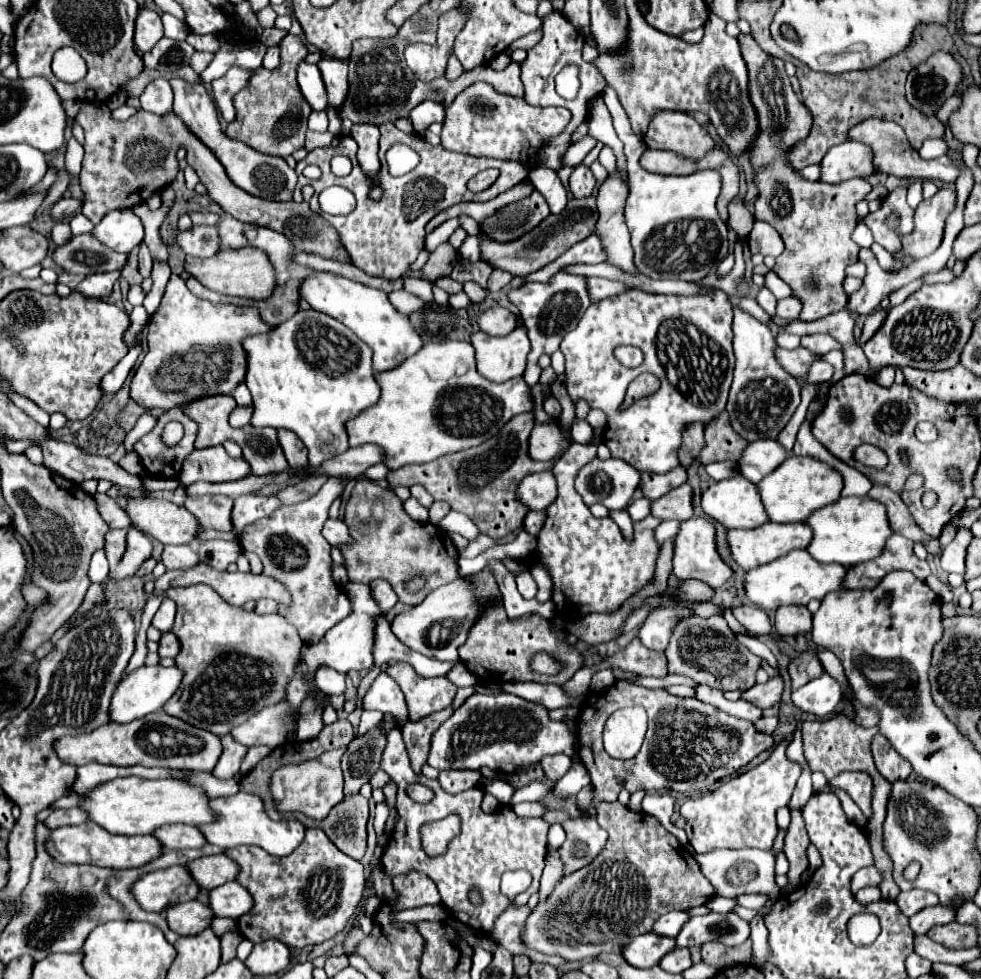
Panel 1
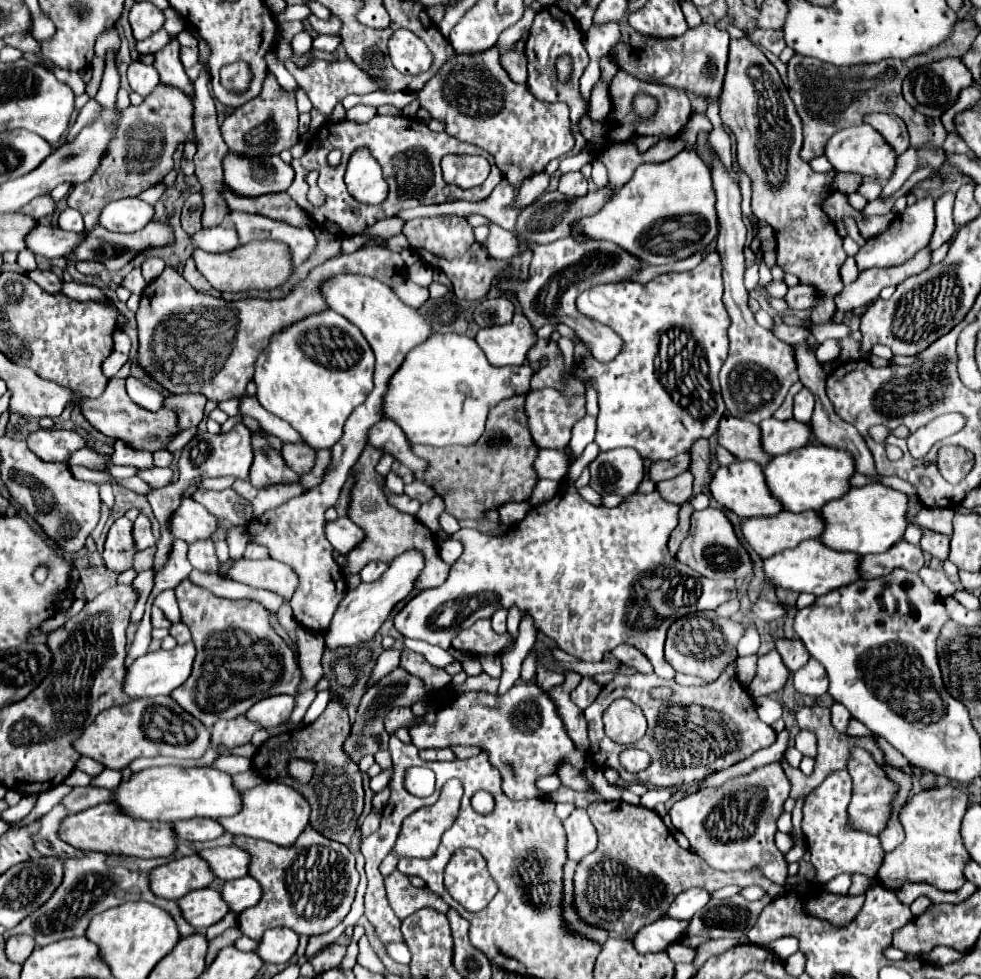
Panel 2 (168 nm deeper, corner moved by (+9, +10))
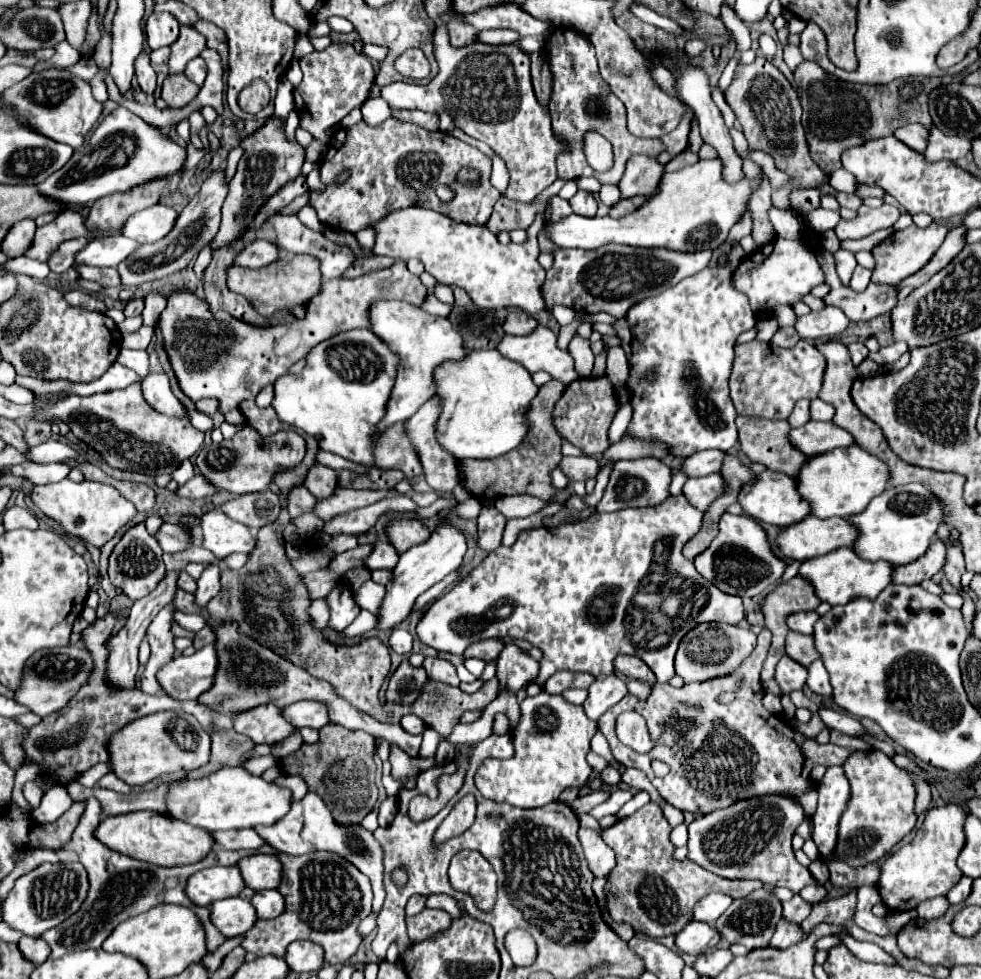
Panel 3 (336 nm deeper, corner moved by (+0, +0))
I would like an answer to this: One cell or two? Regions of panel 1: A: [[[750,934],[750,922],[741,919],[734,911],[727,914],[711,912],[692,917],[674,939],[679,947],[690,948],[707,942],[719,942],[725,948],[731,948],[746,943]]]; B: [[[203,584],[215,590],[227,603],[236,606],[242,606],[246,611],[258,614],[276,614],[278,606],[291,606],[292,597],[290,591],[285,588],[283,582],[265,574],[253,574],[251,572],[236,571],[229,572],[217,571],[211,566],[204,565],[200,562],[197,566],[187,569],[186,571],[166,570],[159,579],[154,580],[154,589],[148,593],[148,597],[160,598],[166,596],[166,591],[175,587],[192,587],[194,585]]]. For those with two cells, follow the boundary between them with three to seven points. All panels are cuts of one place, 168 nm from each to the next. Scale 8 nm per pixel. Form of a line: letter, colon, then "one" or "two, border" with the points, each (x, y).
A: one
B: two, border (241, 605), (246, 600), (264, 597), (273, 599), (278, 605)

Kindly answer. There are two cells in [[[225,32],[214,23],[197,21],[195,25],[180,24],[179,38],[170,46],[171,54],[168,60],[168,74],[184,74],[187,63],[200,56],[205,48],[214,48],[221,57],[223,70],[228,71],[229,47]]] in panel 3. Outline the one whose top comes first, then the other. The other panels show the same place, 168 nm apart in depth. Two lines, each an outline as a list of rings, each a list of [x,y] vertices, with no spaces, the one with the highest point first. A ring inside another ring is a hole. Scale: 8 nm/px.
[[[201,19],[192,27],[195,27],[199,33],[206,37],[207,43],[205,45],[207,45],[207,48],[214,48],[219,53],[223,70],[228,71],[229,61],[227,61],[227,55],[229,54],[229,47],[226,42],[225,32],[214,23],[202,21]]]
[[[180,24],[179,38],[170,46],[168,74],[184,74],[187,63],[207,48],[206,37],[191,25]]]

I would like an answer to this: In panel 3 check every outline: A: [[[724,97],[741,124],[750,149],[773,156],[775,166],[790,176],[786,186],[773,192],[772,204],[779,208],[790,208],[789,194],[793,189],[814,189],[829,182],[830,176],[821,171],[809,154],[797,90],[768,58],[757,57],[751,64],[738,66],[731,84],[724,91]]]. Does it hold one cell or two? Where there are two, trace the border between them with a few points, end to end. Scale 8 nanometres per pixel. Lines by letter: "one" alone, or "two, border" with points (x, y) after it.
A: one

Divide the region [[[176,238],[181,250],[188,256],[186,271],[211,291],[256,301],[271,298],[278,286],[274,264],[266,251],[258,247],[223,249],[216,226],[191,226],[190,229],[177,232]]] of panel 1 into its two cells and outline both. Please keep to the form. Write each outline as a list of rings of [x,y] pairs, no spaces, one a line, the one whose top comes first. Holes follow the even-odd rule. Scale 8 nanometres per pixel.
[[[191,226],[190,229],[177,232],[176,238],[187,256],[199,259],[213,257],[223,249],[216,226]]]
[[[242,247],[238,249],[222,249],[219,254],[208,259],[188,256],[185,269],[190,276],[199,280],[209,290],[232,297],[245,297],[250,300],[264,300],[272,297],[278,286],[274,264],[267,252],[258,247]]]

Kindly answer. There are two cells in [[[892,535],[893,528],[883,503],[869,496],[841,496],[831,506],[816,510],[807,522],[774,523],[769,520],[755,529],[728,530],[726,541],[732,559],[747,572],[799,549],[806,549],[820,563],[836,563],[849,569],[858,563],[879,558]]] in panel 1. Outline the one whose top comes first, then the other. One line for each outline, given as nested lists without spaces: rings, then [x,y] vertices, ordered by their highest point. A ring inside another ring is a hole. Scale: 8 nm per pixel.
[[[841,496],[838,502],[816,510],[807,519],[814,531],[814,539],[806,547],[814,559],[825,564],[845,565],[848,569],[879,558],[886,547],[886,541],[894,535],[883,503],[866,497]]]
[[[807,522],[795,523],[767,523],[755,529],[731,529],[726,535],[732,559],[743,569],[749,572],[751,569],[771,563],[780,559],[794,550],[806,549],[814,539],[814,531]]]

